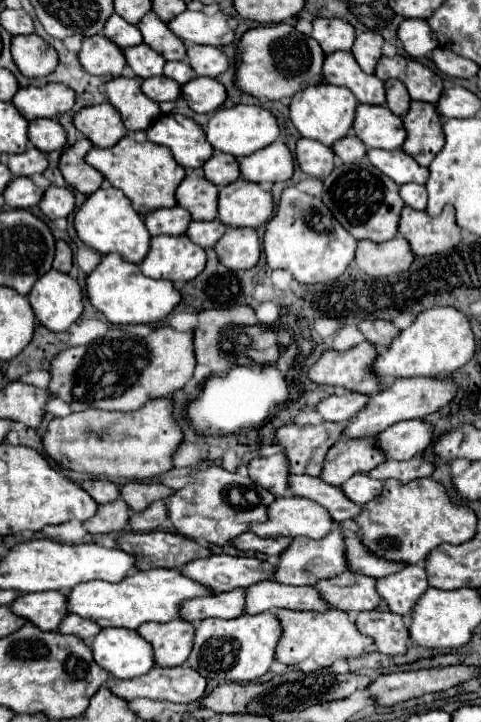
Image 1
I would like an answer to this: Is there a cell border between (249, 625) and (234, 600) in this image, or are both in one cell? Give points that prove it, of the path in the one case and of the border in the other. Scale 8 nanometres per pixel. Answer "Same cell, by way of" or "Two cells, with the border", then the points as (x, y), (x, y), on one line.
Two cells, with the border (196, 626), (200, 622), (203, 622), (208, 618), (219, 618), (222, 620), (229, 620), (232, 618), (237, 618), (238, 616), (241, 616), (243, 613)

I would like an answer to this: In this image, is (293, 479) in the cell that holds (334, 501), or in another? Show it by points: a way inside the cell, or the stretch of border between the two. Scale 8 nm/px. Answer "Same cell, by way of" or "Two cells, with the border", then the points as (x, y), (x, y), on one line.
Same cell, by way of (327, 500)

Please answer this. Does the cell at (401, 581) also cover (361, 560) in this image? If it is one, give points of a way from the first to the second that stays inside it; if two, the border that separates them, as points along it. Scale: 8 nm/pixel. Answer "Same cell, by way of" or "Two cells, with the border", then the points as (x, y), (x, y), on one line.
Two cells, with the border (376, 579), (383, 578), (384, 576), (389, 576), (390, 574), (395, 574), (397, 571), (402, 570), (402, 568), (404, 568), (405, 565)

